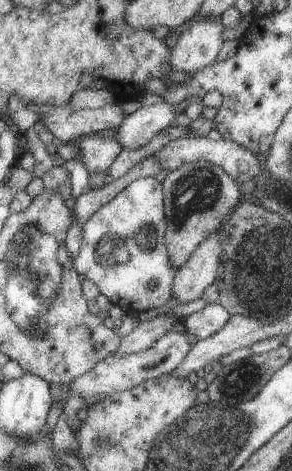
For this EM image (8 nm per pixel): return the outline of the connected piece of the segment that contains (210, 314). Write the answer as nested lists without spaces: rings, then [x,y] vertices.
[[[217,302],[208,303],[201,310],[188,315],[181,320],[180,328],[185,333],[194,334],[197,339],[205,339],[214,334],[230,315]]]

